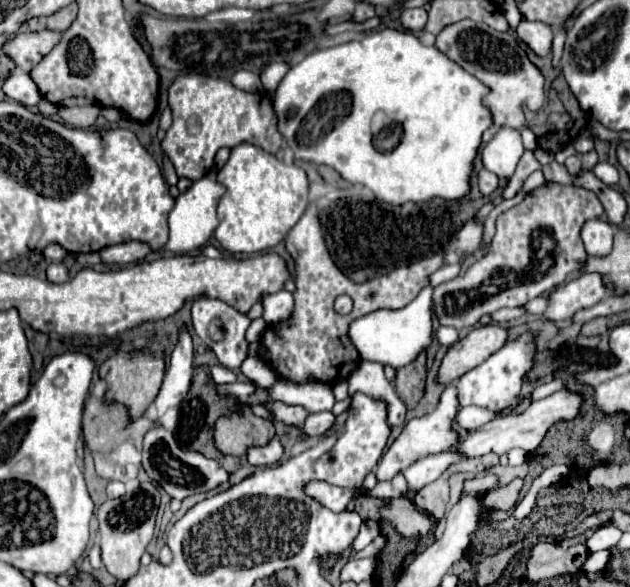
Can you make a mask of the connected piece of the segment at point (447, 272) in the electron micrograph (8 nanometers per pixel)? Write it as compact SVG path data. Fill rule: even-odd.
M461 254L460 261L458 265L454 265L452 267L442 267L441 269L437 270L435 273L433 273L430 277L430 285L432 287L438 286L440 283L443 283L448 280L454 279L454 277L457 277L461 271L461 268L463 266L463 263L466 259L465 254Z

